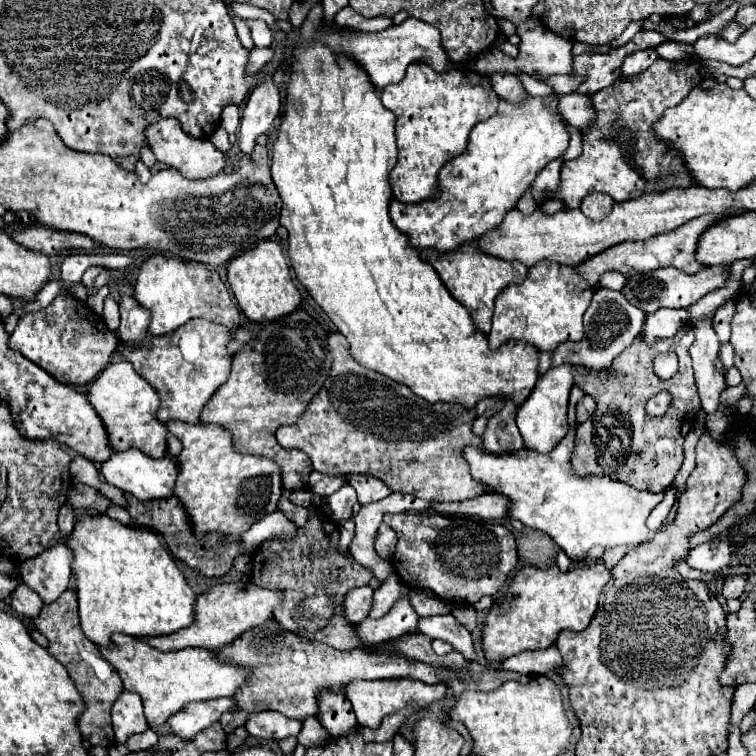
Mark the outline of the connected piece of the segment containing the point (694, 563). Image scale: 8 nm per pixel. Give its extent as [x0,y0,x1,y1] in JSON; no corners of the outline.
[686,536,730,572]

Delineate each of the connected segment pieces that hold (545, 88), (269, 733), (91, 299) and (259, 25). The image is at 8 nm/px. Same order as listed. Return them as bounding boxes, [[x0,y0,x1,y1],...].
[[518,74,554,96],[246,712,302,740],[86,286,108,316],[246,20,272,46]]

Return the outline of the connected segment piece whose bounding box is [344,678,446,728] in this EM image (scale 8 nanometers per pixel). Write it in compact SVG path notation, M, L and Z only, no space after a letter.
M392 678L392 680L374 680L374 682L352 682L348 684L346 696L354 708L354 714L358 718L360 726L368 726L368 728L378 728L380 720L392 712L398 712L402 708L428 708L434 700L440 700L446 694L446 686L444 684L424 684L420 680L412 680L412 678Z

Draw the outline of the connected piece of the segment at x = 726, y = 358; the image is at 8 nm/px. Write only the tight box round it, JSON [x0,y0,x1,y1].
[720,342,734,374]

